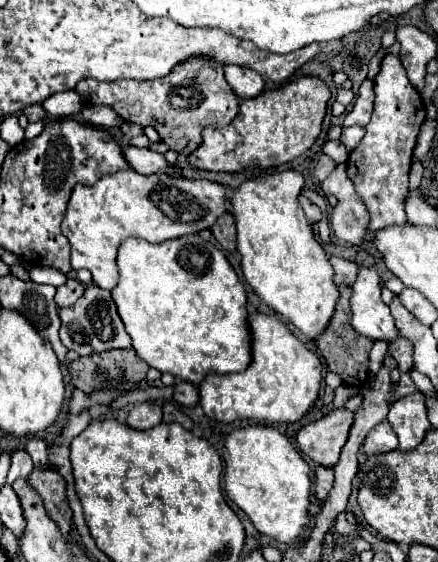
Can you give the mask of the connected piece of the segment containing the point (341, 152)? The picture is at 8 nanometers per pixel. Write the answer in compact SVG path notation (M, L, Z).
M328 140L328 142L324 144L322 152L328 154L332 160L336 160L336 162L340 162L340 164L348 160L348 150L346 150L346 146L344 146L340 140Z

